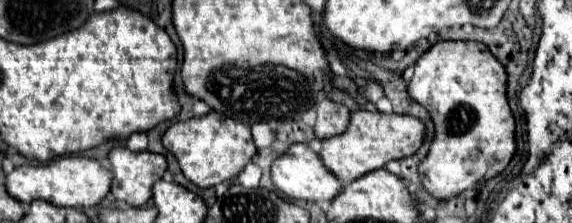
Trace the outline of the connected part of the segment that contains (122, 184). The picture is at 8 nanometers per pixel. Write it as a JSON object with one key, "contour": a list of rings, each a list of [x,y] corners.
{"contour":[[[114,147],[108,153],[112,163],[112,195],[130,207],[142,207],[152,197],[152,185],[164,175],[166,159],[150,151],[130,151],[128,147]]]}

